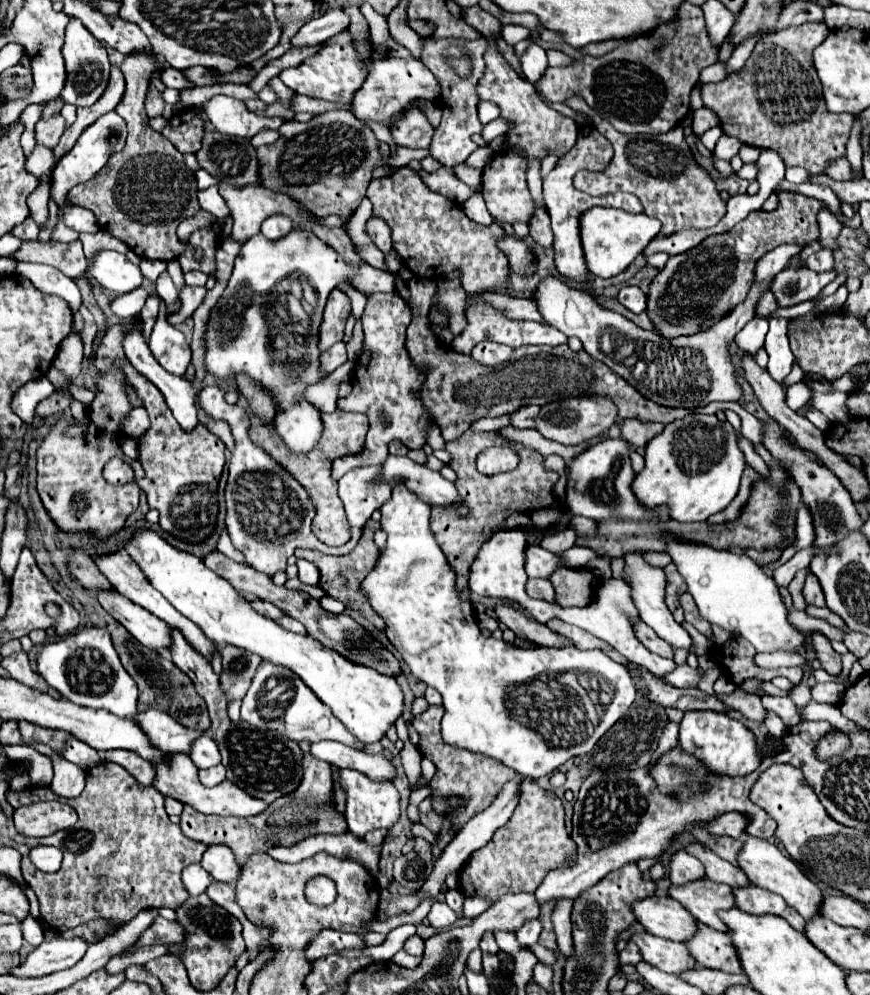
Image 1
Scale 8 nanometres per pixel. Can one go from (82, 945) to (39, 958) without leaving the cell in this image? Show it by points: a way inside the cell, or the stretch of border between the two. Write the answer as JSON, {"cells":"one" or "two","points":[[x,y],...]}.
{"cells":"one","points":[[61,954]]}

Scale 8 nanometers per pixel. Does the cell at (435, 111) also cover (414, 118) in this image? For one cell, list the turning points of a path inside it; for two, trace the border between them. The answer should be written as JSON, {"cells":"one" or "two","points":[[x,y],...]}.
{"cells":"two","points":[[411,106],[417,107],[419,108],[419,110],[422,110],[425,113],[425,116],[427,117],[429,124],[431,124],[431,126],[434,129]]}

